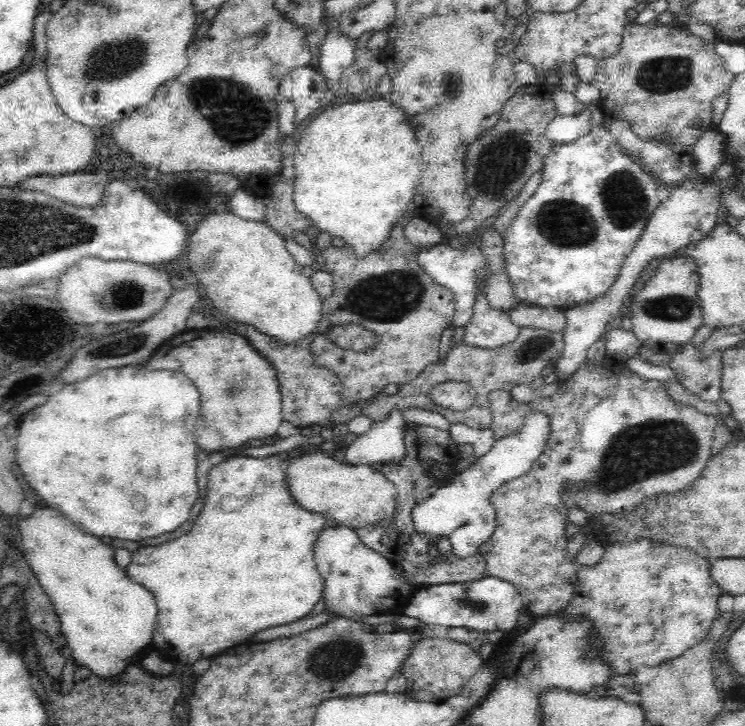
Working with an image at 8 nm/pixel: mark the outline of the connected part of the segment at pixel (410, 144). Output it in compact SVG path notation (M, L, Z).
M387 99L374 100L374 102L348 102L342 105L336 104L334 107L328 107L322 110L317 117L307 125L307 128L302 132L302 136L298 139L298 149L294 154L295 164L295 182L293 188L293 201L295 209L301 212L307 218L313 227L315 233L320 231L330 234L332 238L340 238L345 246L351 248L351 251L356 255L356 259L364 259L369 256L388 240L392 228L398 224L398 220L404 216L404 211L407 210L406 206L413 197L418 185L421 175L420 162L422 158L422 149L420 144L417 143L416 137L410 125L406 123L406 118L401 110L393 107L393 104Z

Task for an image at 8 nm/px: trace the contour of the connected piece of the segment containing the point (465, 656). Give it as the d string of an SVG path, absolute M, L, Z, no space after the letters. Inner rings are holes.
M424 638L415 642L408 658L401 668L407 680L404 691L408 700L416 702L442 703L452 696L458 696L462 687L480 670L484 661L475 650L464 642L446 639Z

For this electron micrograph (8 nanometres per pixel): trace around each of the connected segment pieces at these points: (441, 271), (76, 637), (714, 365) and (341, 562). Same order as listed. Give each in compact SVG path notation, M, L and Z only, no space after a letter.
M447 241L433 246L422 247L419 252L419 264L423 266L424 271L430 274L436 283L452 289L456 303L456 314L454 313L451 324L468 324L470 316L474 314L474 304L480 292L485 292L488 284L488 274L490 274L489 259L482 247L476 243L468 242L464 246L453 248L447 244Z
M37 508L27 518L17 520L16 525L23 542L25 560L54 606L57 618L61 622L60 636L64 646L72 654L70 658L74 666L90 670L91 676L103 682L118 684L126 668L138 662L148 648L152 649L152 634L158 614L152 594L140 584L132 584L124 570L116 566L112 548L100 544L94 536L88 536L82 530L78 530L68 518L62 518L56 510Z
M692 340L674 347L669 352L666 365L676 382L692 396L702 402L716 403L722 396L721 380L723 377L722 349L706 354L702 344L694 344Z
M339 525L323 530L314 550L316 568L324 579L322 596L326 601L326 612L336 617L361 621L361 616L402 615L404 606L417 589L400 580L390 560L364 544L354 527Z

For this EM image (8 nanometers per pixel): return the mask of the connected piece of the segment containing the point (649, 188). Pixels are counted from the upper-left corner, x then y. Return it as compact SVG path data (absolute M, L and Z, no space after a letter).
M608 123L600 126L592 126L589 134L568 144L554 145L551 152L545 158L545 166L542 169L541 182L536 192L524 201L517 210L515 217L503 230L502 269L508 277L515 299L518 304L529 304L536 308L557 308L561 311L574 308L586 301L591 301L598 295L603 295L611 287L612 281L617 275L617 270L622 266L624 258L632 252L634 243L640 238L650 215L660 204L656 185L656 178L648 172L639 162L621 151L620 146L614 141L614 137L608 131Z

